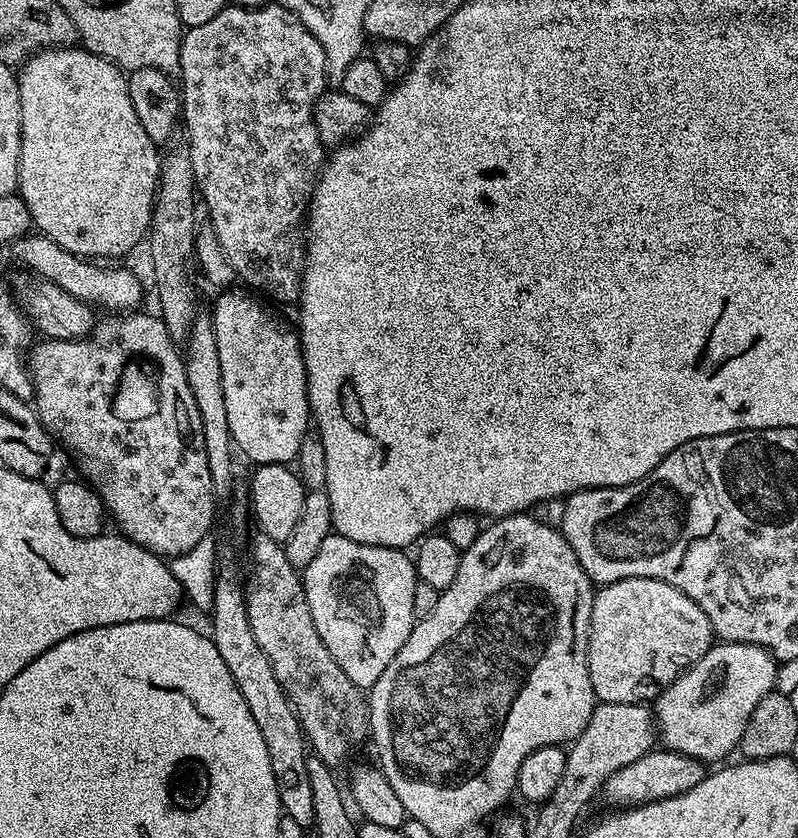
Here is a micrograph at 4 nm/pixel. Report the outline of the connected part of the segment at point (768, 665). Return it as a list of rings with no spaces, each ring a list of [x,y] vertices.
[[[727,642],[713,643],[712,647],[708,649],[706,654],[702,654],[702,658],[686,672],[681,672],[679,676],[675,677],[667,685],[668,688],[660,697],[657,698],[656,704],[654,703],[654,719],[658,729],[658,740],[667,751],[677,752],[678,754],[686,754],[695,760],[702,760],[711,762],[711,760],[720,760],[716,762],[724,762],[731,752],[735,753],[740,746],[740,739],[746,730],[746,722],[750,722],[750,714],[754,714],[754,706],[758,706],[758,702],[762,702],[762,698],[766,698],[768,692],[773,691],[777,687],[776,684],[776,668],[778,668],[777,660],[764,648],[759,648],[753,644],[729,644]]]

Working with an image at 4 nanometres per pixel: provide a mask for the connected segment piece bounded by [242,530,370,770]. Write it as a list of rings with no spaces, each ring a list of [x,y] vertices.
[[[259,530],[253,531],[252,541],[248,544],[248,581],[243,581],[244,601],[250,618],[250,631],[258,646],[262,646],[262,654],[270,658],[270,666],[274,666],[274,678],[288,695],[296,716],[300,720],[300,727],[304,729],[307,743],[311,751],[326,762],[328,767],[336,770],[339,764],[370,736],[368,727],[368,702],[365,693],[357,688],[346,674],[342,674],[342,666],[334,662],[330,650],[318,638],[318,630],[314,626],[314,618],[310,614],[310,606],[306,602],[306,590],[301,573],[286,558],[283,543]]]

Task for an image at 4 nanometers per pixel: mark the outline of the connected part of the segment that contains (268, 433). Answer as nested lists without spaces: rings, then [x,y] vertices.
[[[224,290],[220,297],[216,300],[216,305],[210,309],[210,315],[212,318],[212,325],[214,326],[214,338],[216,339],[216,345],[218,346],[218,362],[222,362],[222,390],[224,391],[224,397],[226,398],[226,422],[230,422],[230,434],[232,435],[232,443],[238,449],[239,455],[240,452],[245,456],[248,460],[253,460],[253,465],[259,466],[262,464],[286,464],[291,465],[293,463],[292,459],[295,458],[296,455],[300,452],[300,447],[304,444],[304,435],[307,434],[308,428],[310,432],[310,409],[308,406],[308,375],[304,370],[304,349],[300,347],[300,338],[299,335],[295,331],[292,332],[287,328],[286,325],[283,324],[282,321],[279,320],[278,317],[275,316],[272,312],[267,312],[266,309],[263,308],[262,305],[259,304],[258,301],[255,300],[257,297],[255,295],[247,296],[244,292],[228,292],[232,290]]]

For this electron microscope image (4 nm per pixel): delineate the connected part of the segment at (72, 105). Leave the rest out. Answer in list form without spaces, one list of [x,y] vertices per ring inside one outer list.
[[[61,46],[28,57],[19,65],[18,79],[18,194],[30,209],[35,231],[49,236],[62,250],[85,258],[124,256],[131,248],[141,247],[152,226],[162,156],[138,122],[134,102],[130,102],[128,76],[111,60],[83,46]]]

